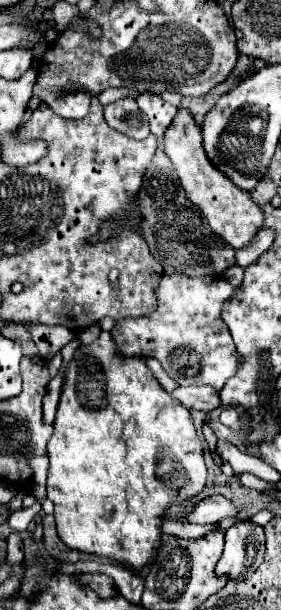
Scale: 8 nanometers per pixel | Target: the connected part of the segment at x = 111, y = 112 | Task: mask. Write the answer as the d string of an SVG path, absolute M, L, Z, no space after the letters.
M122 98L104 106L104 120L110 128L134 138L144 140L150 134L150 126L146 116L138 110L134 98Z

